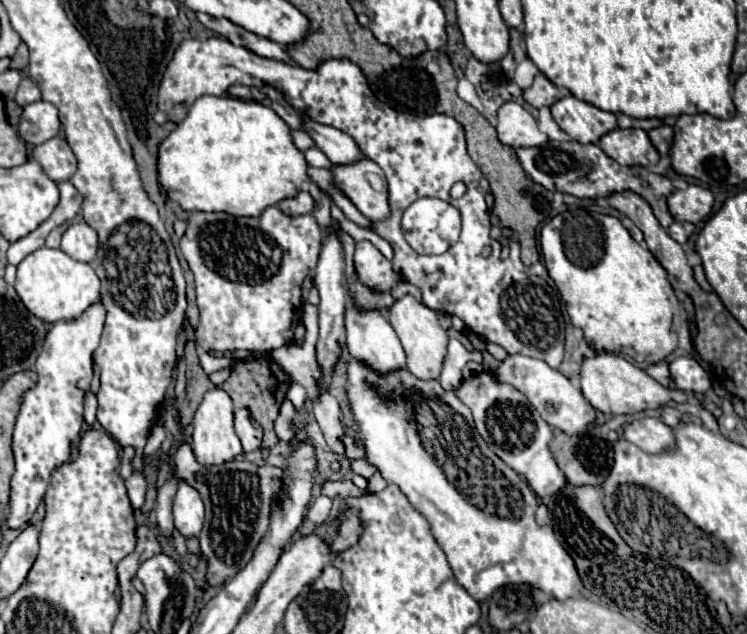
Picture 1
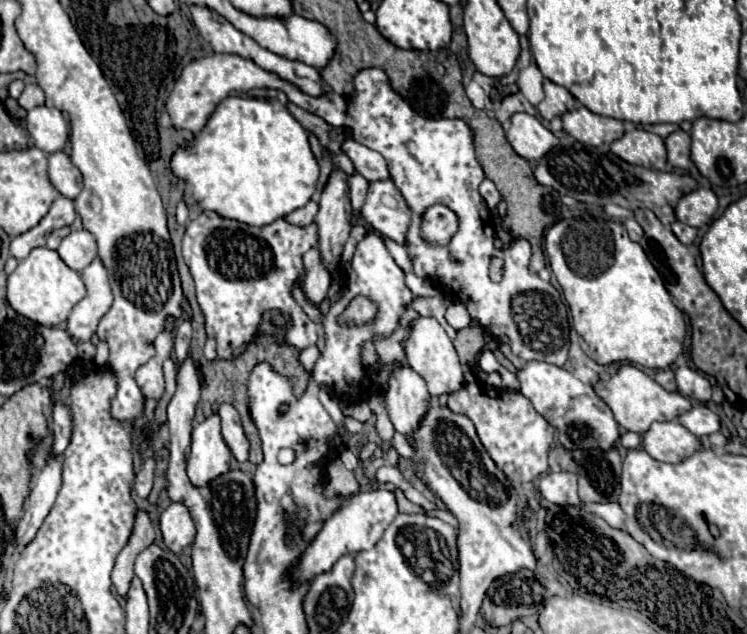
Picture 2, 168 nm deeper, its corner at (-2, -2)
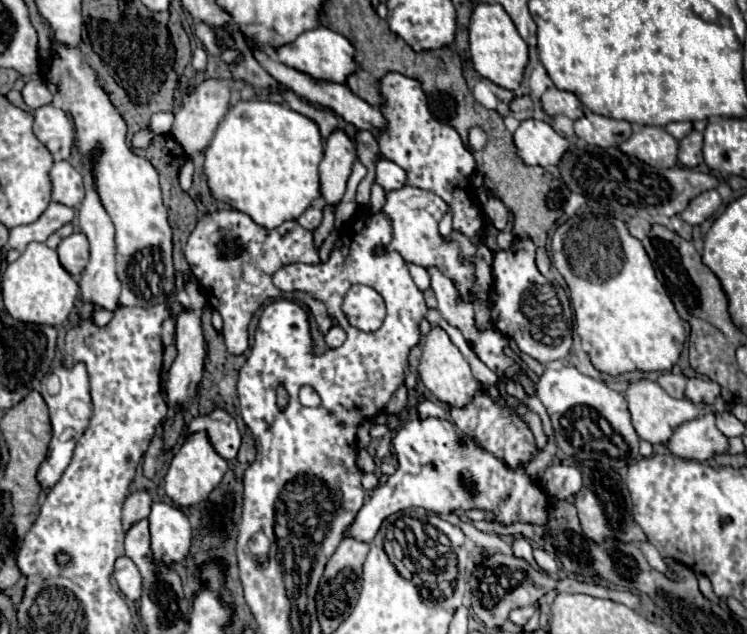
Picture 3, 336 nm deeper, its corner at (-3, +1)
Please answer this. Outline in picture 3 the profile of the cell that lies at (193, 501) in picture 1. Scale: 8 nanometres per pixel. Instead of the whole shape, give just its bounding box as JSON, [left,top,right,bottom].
[148,503,192,563]

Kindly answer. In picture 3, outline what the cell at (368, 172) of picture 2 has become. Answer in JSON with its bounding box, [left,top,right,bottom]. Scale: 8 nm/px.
[376,157,406,191]

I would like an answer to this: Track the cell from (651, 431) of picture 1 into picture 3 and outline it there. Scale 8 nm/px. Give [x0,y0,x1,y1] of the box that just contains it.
[664,413,728,461]

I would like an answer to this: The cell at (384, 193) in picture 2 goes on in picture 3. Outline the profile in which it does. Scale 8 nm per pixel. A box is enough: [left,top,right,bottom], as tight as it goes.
[382,185,474,299]

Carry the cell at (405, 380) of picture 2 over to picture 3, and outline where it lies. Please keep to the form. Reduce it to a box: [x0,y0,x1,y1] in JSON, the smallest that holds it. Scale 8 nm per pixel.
[346,411,550,543]

